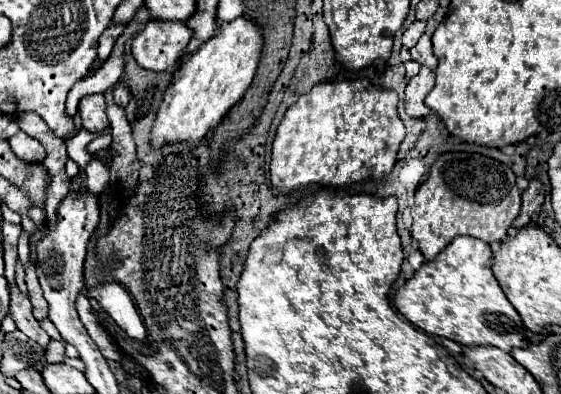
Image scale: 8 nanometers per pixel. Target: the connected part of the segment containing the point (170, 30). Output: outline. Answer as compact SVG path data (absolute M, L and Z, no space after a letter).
M150 21L142 33L132 39L132 55L142 69L166 71L176 67L178 55L186 49L192 31L184 23Z

